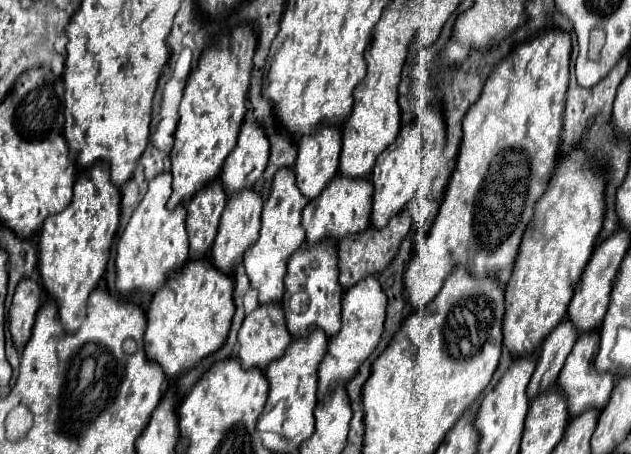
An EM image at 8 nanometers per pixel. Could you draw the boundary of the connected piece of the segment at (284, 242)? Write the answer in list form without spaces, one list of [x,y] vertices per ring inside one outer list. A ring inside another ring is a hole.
[[[281,169],[281,173],[273,177],[273,185],[263,207],[261,235],[243,255],[251,287],[259,291],[259,303],[277,303],[285,293],[283,279],[287,275],[287,261],[305,241],[305,229],[301,229],[301,209],[305,209],[307,203],[309,199],[295,187],[293,169]]]

